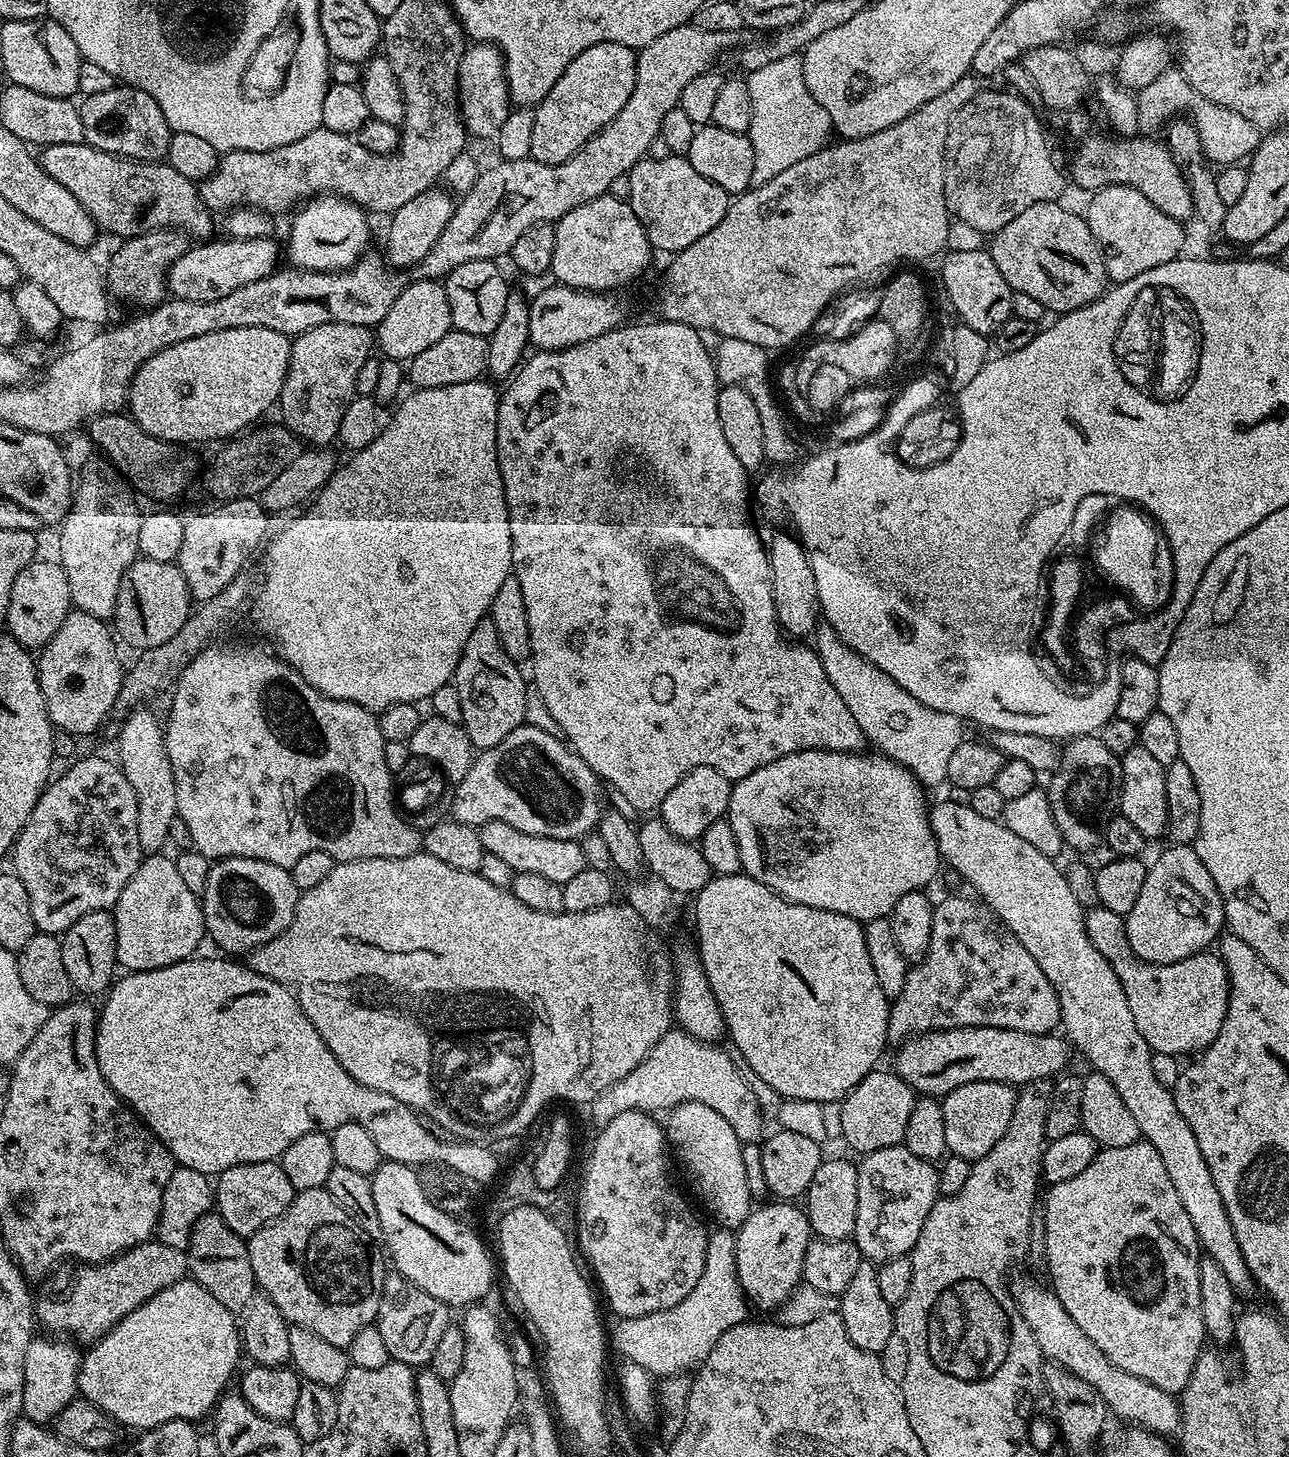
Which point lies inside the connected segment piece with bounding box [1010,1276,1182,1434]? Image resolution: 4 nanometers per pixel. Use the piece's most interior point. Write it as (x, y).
(1061, 1341)

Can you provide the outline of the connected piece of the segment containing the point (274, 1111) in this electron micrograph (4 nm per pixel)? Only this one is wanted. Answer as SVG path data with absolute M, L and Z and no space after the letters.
M189 958L180 960L170 966L162 966L145 972L128 972L124 977L117 979L107 989L108 1001L104 1004L104 1012L99 1013L96 1026L96 1061L102 1070L102 1074L124 1103L144 1121L145 1126L159 1138L171 1154L173 1161L179 1167L198 1170L204 1176L212 1178L217 1174L225 1172L230 1166L249 1164L250 1162L266 1162L276 1160L297 1138L302 1134L311 1132L331 1133L338 1126L353 1120L358 1122L372 1135L374 1142L378 1142L378 1150L384 1160L393 1160L399 1164L410 1164L421 1166L443 1166L451 1170L457 1177L463 1178L468 1172L468 1156L474 1150L474 1142L468 1138L460 1138L457 1144L451 1144L448 1140L439 1140L430 1129L424 1128L419 1115L413 1109L406 1107L398 1098L390 1098L390 1094L382 1094L382 1090L374 1090L370 1086L362 1086L350 1076L330 1054L330 1046L322 1042L322 1034L314 1030L314 1022L306 1018L302 1006L298 1006L295 996L288 989L283 988L278 982L258 974L254 969L249 968L247 963L235 964L235 959L220 958L224 960L200 960L201 958Z

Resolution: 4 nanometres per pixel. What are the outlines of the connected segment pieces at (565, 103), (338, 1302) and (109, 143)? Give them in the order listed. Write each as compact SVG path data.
M593 42L554 82L550 94L534 108L534 139L531 159L543 164L566 162L594 134L598 134L626 106L630 90L634 90L636 52L618 42Z
M327 1187L297 1192L283 1214L247 1237L246 1243L257 1289L281 1311L289 1325L314 1330L314 1334L326 1338L330 1346L347 1349L354 1334L375 1321L386 1264L384 1268L364 1231L334 1202Z
M117 86L106 90L106 94L83 97L78 107L84 143L91 148L108 152L112 156L124 156L128 160L160 162L167 157L173 131L168 127L158 102L154 102L150 94L137 88Z

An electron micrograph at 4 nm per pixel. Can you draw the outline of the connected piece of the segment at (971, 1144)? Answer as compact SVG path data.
M983 1080L958 1086L942 1100L942 1118L946 1121L946 1146L954 1156L973 1162L982 1159L1006 1134L1010 1118L1014 1118L1014 1106L1018 1092L1011 1084Z

